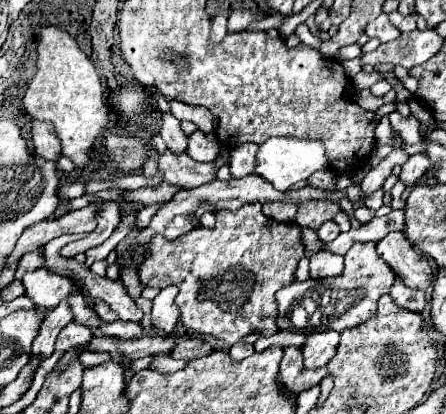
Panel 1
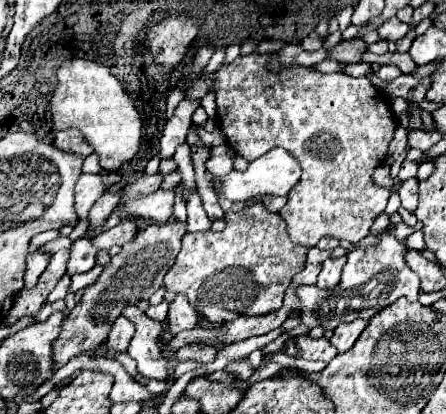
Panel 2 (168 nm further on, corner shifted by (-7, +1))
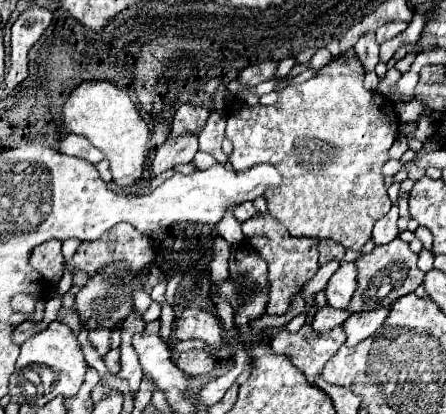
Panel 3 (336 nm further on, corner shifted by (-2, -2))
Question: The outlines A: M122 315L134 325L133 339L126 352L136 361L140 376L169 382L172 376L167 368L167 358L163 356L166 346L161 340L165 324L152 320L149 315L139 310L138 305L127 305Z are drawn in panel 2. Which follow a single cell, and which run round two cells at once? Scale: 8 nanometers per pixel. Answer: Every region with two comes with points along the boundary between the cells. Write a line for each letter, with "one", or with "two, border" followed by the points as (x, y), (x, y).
A: one

